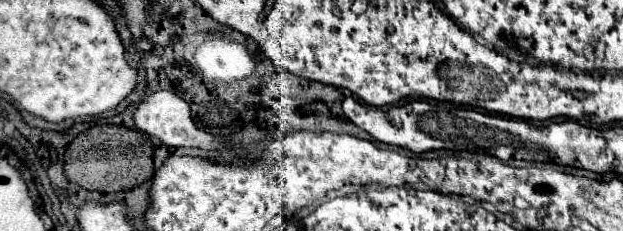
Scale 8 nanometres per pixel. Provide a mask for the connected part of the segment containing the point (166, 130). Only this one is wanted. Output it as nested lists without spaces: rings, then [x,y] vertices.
[[[155,92],[151,94],[147,100],[143,100],[135,112],[135,124],[139,130],[143,130],[149,136],[159,138],[161,142],[169,144],[169,146],[187,146],[187,148],[201,148],[207,152],[215,152],[221,150],[225,146],[225,136],[213,136],[207,134],[203,130],[199,130],[193,120],[191,120],[191,110],[189,104],[173,94],[173,92]]]

